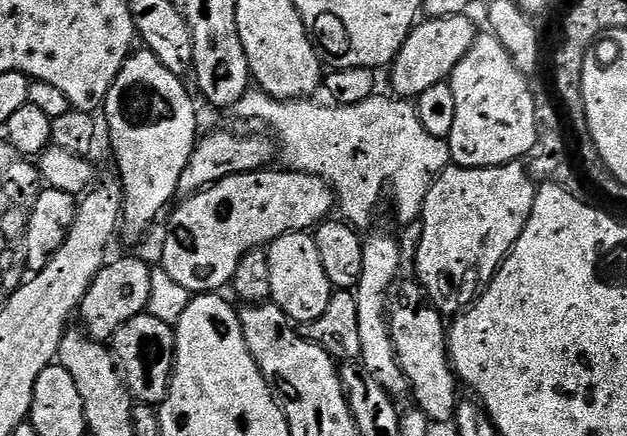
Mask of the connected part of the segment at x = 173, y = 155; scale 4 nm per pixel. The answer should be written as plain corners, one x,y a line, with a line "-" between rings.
138,48
120,68
106,97
104,130
110,133
110,146
118,161
117,177
122,188
120,238
126,242
140,241
146,229
179,197
180,176
200,137
198,114
186,84
168,72
150,50

